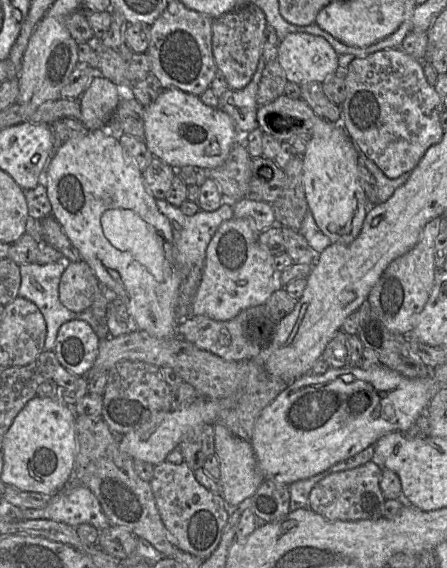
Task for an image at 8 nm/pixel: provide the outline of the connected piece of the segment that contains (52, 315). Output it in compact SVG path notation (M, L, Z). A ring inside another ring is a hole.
M60 260L58 262L49 264L26 263L20 265L19 268L21 274L21 282L18 296L33 302L41 311L46 322L47 332L44 345L45 351L53 351L59 328L65 322L73 319L79 319L87 322L100 340L110 337L106 323L100 324L90 309L75 313L68 310L60 302L58 289L61 276L66 268L65 260Z

